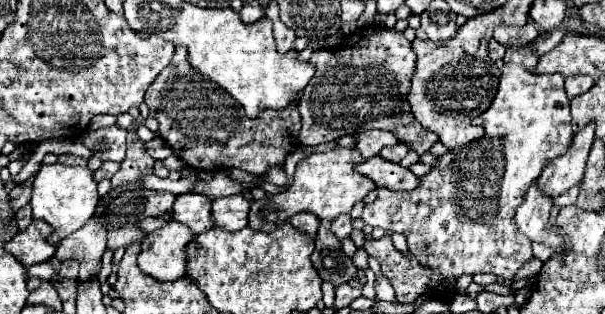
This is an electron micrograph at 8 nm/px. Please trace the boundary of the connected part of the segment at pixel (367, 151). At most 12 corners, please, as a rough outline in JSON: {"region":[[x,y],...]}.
{"region":[[387,131],[355,135],[355,147],[365,159],[377,157],[383,147],[399,139]]}

